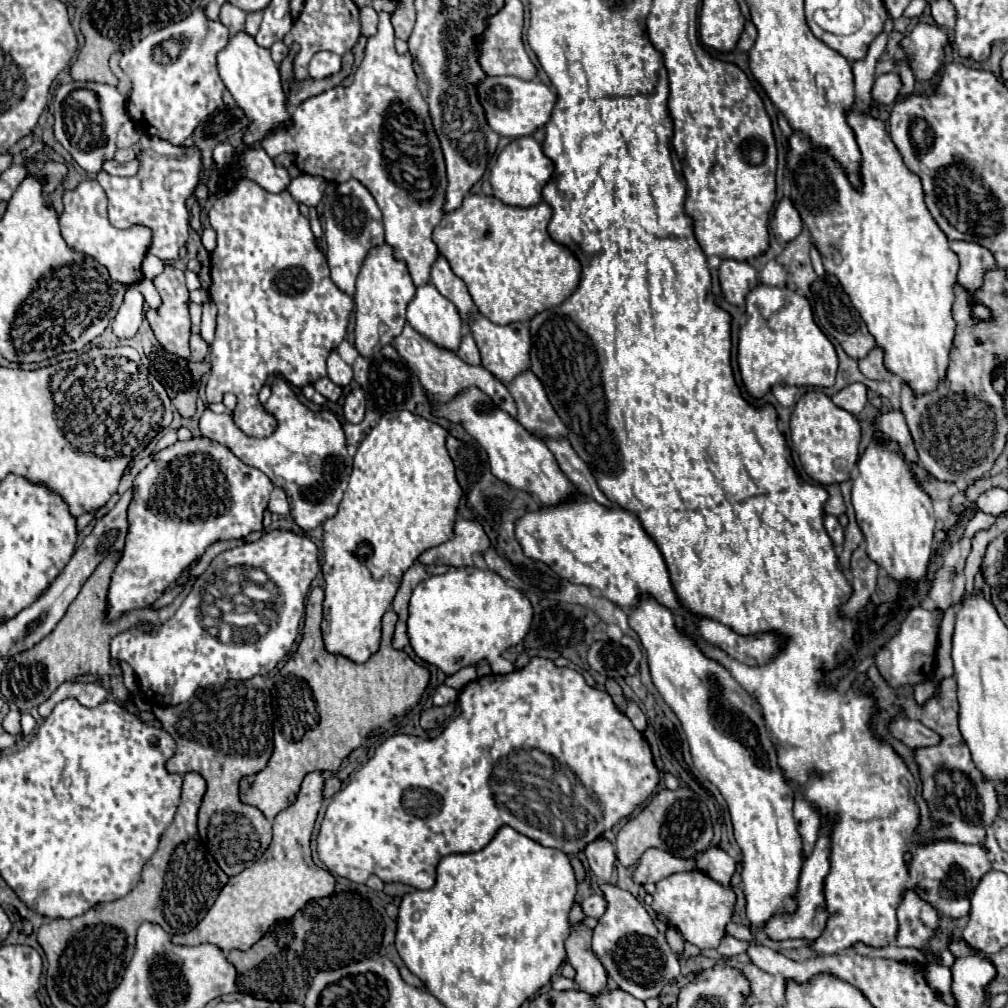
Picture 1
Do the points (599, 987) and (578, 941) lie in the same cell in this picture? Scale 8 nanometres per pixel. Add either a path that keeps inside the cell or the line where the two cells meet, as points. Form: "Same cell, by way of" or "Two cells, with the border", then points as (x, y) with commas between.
Same cell, by way of (593, 986)

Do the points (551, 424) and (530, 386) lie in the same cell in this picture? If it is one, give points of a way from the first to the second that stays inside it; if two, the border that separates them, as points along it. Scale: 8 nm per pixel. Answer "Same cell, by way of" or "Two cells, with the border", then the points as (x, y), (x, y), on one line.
Same cell, by way of (542, 400)

